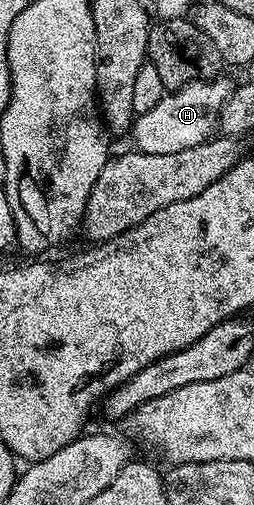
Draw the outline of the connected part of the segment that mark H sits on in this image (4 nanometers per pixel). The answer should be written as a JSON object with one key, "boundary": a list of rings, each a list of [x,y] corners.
{"boundary":[[[217,77],[211,81],[187,83],[176,91],[168,91],[150,109],[150,113],[142,113],[132,120],[130,139],[133,139],[135,150],[142,153],[178,153],[178,149],[193,147],[213,138],[220,122],[220,110],[227,105],[232,96],[234,83],[225,77]]]}

